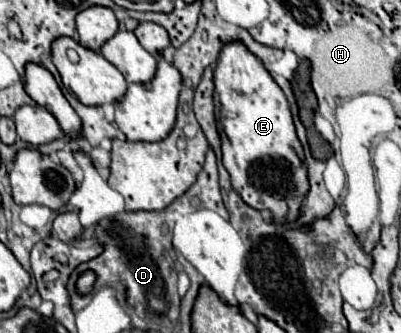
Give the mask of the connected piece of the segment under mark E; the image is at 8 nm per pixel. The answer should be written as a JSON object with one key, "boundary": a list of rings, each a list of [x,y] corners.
{"boundary":[[[238,41],[226,43],[220,51],[214,85],[220,103],[220,127],[228,139],[228,143],[222,143],[222,163],[230,173],[234,191],[252,209],[268,209],[276,221],[296,221],[310,183],[308,171],[298,157],[302,149],[286,95],[262,61]]]}

